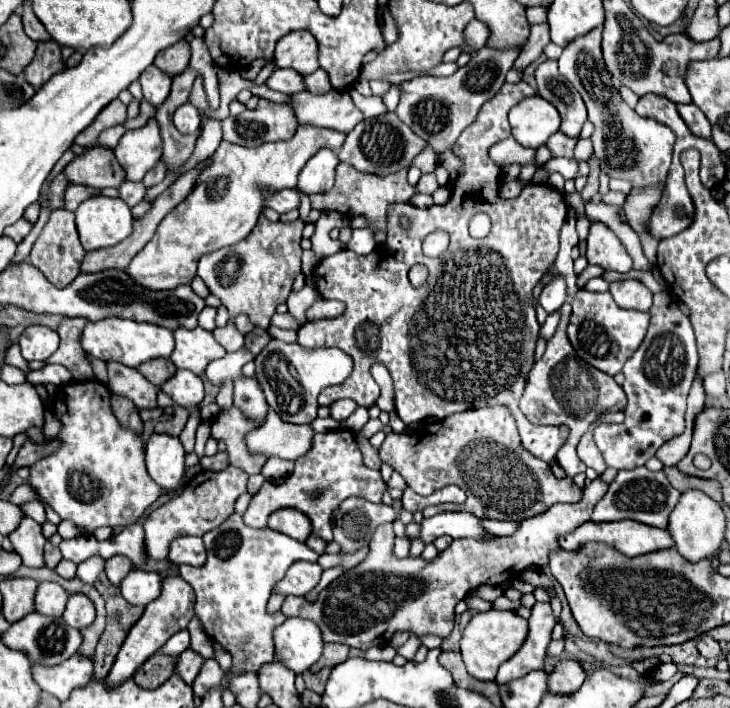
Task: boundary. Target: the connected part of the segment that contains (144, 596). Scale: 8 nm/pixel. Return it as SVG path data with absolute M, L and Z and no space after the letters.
M132 570L120 584L122 596L126 602L134 606L148 606L152 600L160 596L162 590L162 576L154 572Z

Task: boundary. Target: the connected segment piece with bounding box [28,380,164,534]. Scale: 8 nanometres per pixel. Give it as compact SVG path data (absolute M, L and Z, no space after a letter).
M86 380L86 382L70 382L68 386L62 386L58 390L58 400L54 402L54 412L62 420L62 430L58 438L64 442L62 448L34 466L30 466L30 484L36 488L36 492L58 512L62 520L74 522L80 530L86 530L92 534L100 526L128 526L136 522L144 514L144 510L164 492L146 472L144 466L144 446L140 438L118 424L118 420L112 414L110 408L110 390L102 386L98 380Z

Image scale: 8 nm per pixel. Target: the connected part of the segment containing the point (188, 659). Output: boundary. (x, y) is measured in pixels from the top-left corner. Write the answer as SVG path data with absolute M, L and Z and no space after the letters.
M186 648L186 650L180 654L180 658L178 658L178 672L182 674L182 678L184 678L188 684L192 684L194 678L198 676L198 672L200 672L200 668L202 668L204 662L206 662L204 656L200 656L198 652L194 652L192 648Z

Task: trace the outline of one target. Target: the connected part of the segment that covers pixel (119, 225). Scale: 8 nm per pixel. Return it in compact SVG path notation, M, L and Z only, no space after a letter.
M88 198L74 214L80 242L86 252L116 246L132 234L130 206L120 198Z

